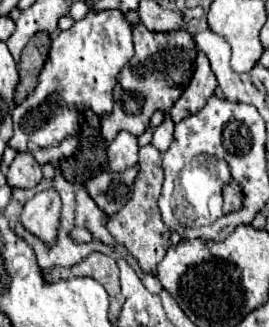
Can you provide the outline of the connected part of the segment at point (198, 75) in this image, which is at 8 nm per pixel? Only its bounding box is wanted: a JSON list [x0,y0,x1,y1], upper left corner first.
[168,52,218,124]

